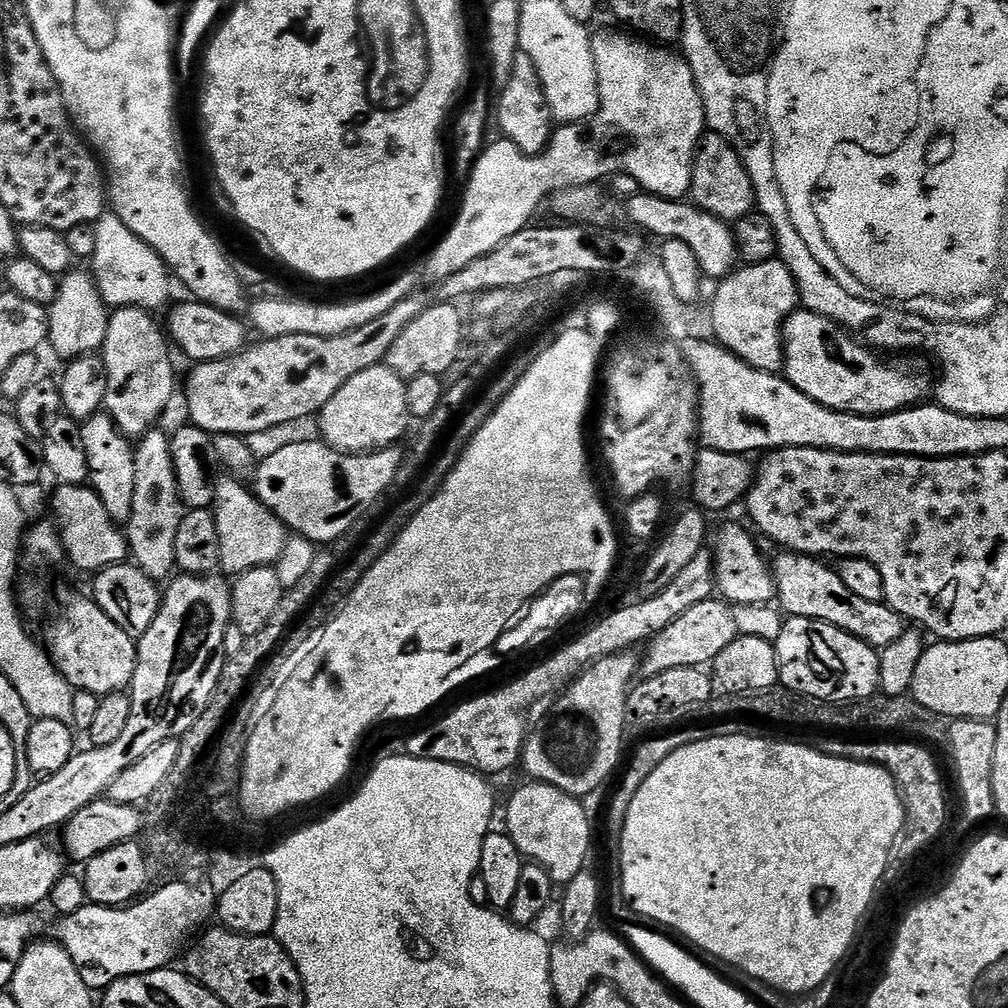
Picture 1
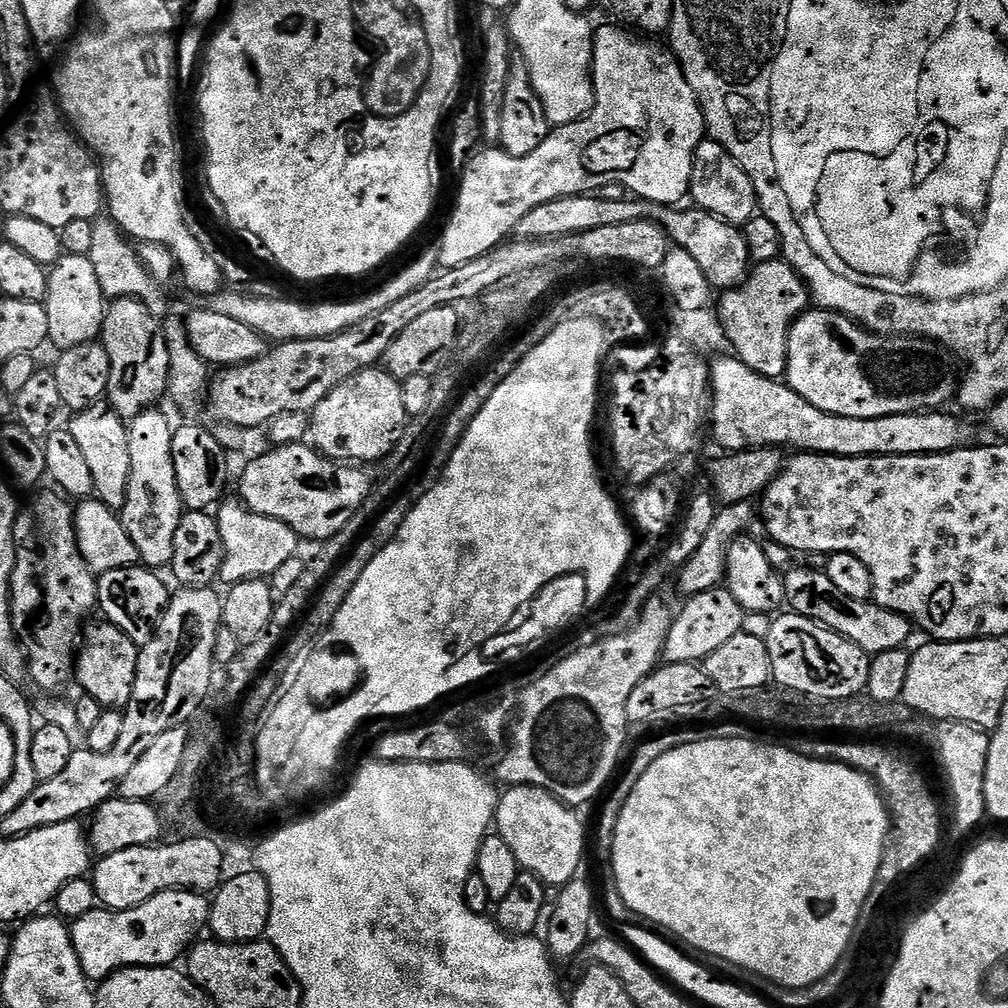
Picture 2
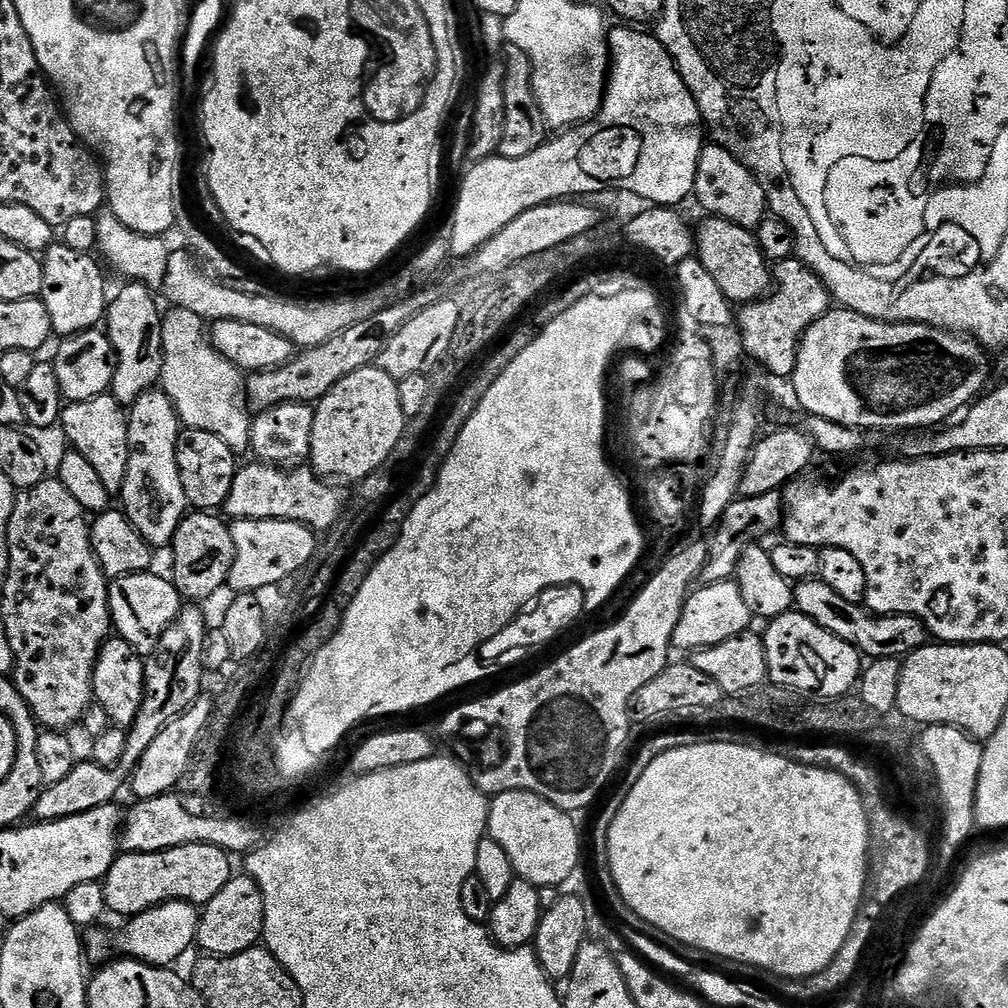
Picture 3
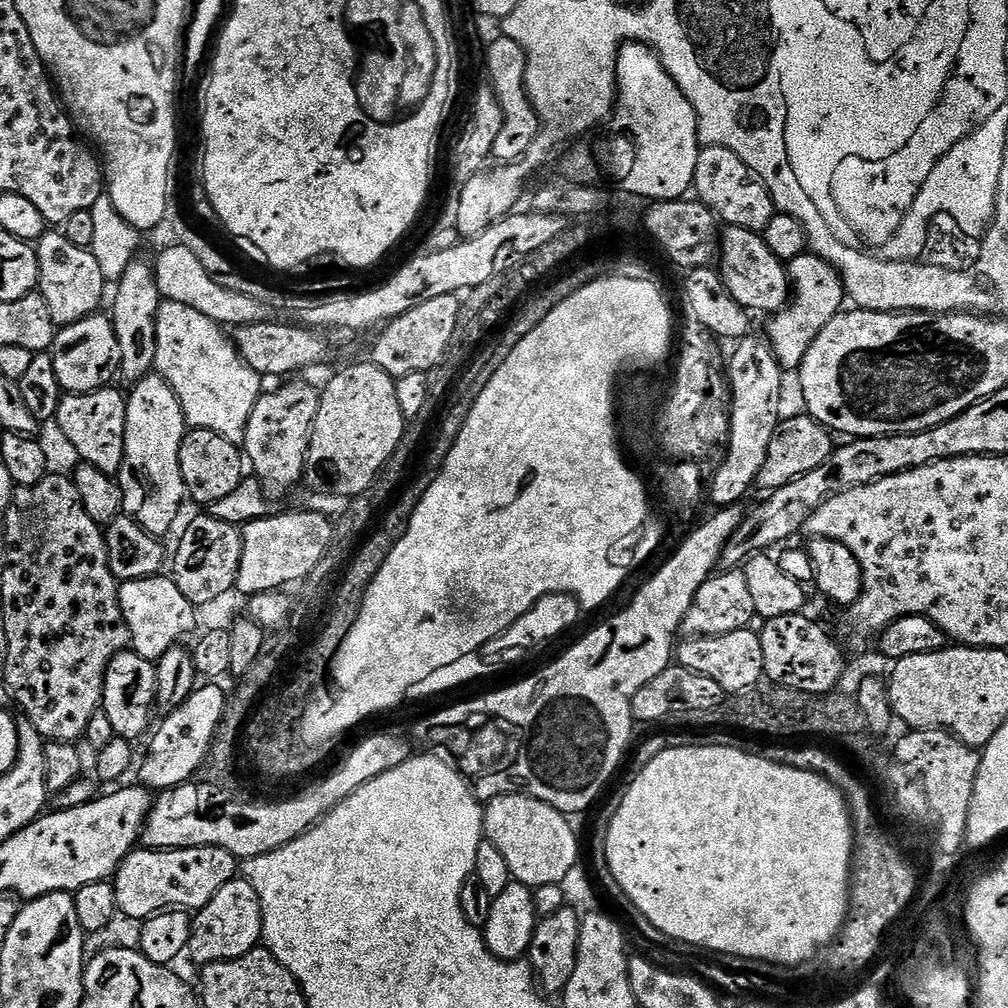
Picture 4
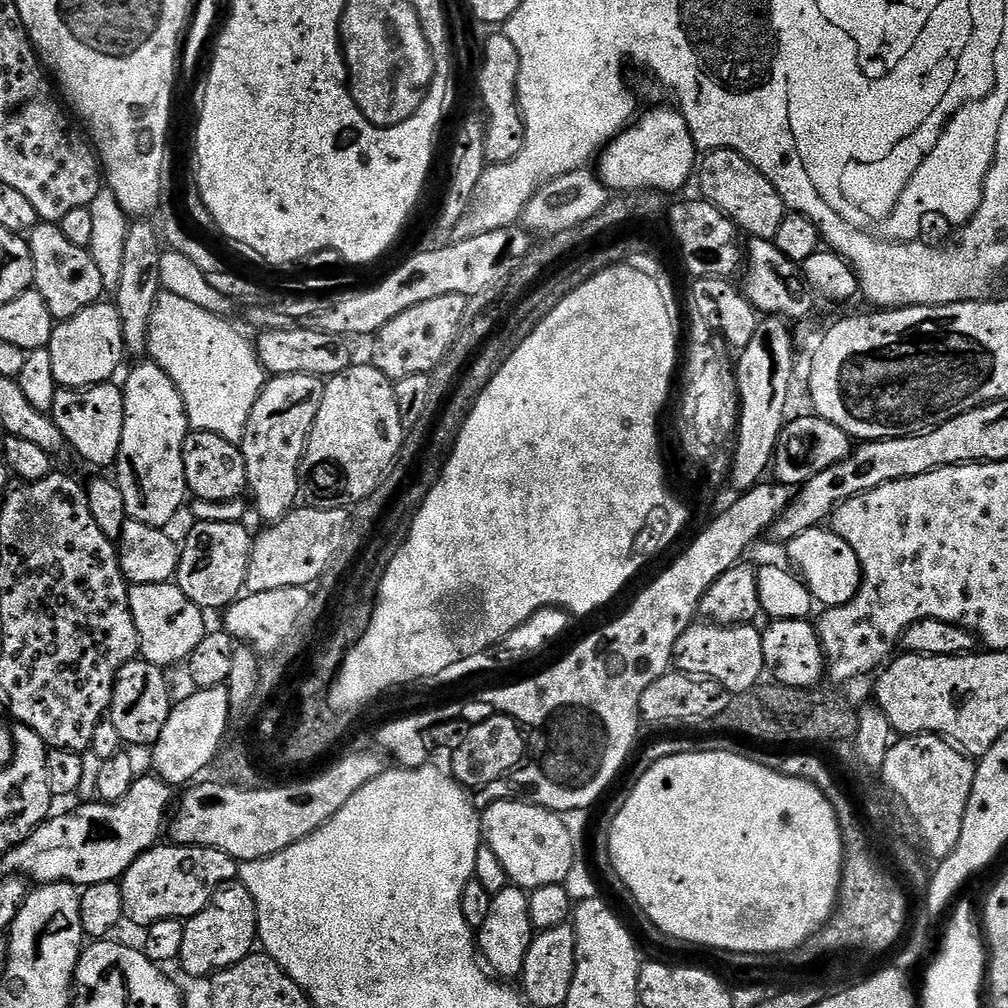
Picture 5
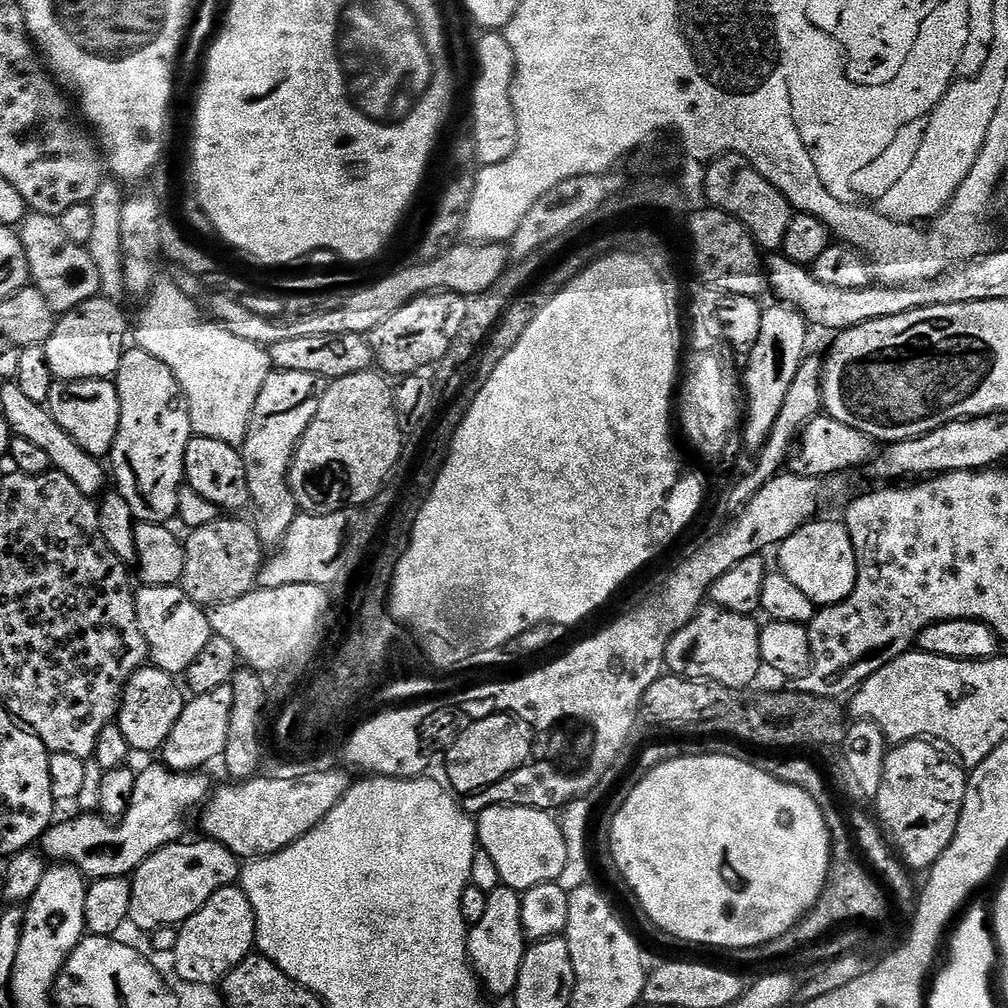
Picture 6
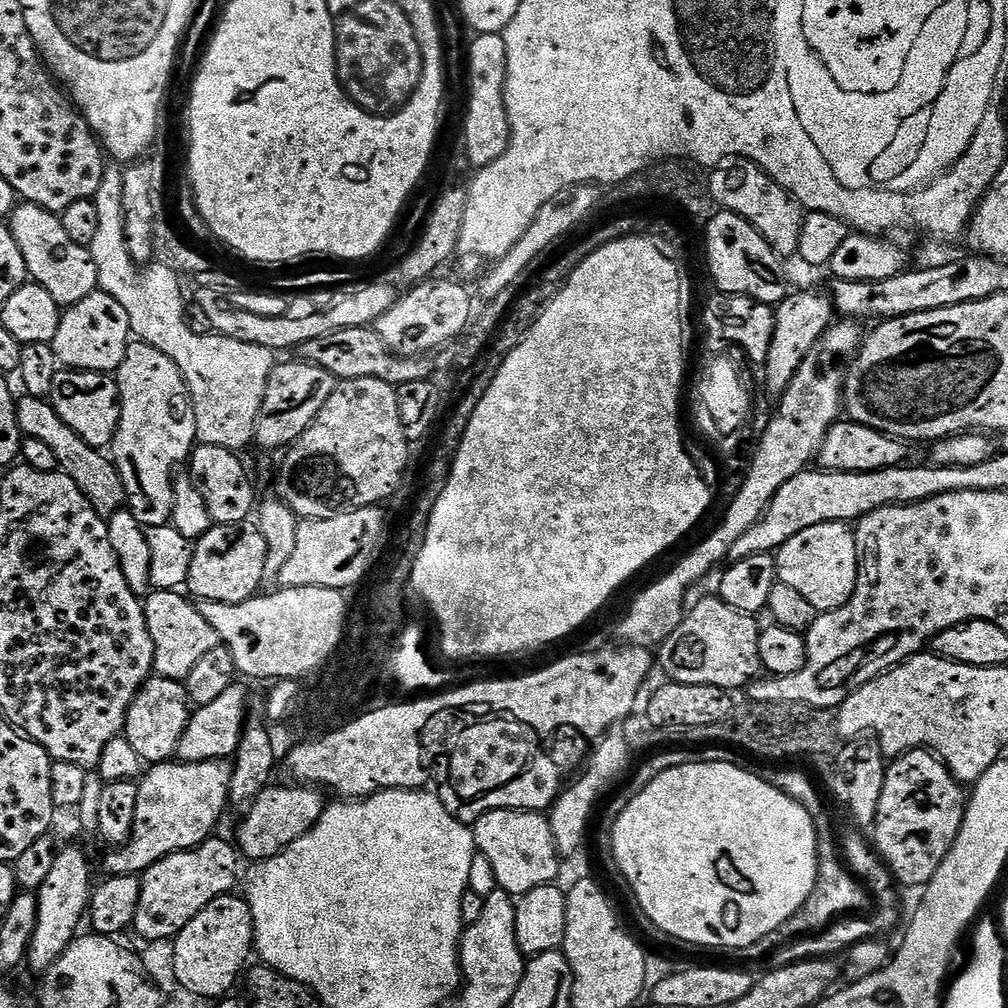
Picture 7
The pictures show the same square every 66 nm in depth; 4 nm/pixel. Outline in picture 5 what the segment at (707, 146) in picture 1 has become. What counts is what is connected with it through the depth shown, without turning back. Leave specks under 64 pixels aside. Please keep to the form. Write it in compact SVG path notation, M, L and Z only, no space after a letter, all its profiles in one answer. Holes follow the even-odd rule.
M725 148L714 149L699 161L698 180L699 176L699 195L722 210L722 214L726 214L745 237L775 241L778 225L786 214L784 199L749 160L742 158L742 154Z

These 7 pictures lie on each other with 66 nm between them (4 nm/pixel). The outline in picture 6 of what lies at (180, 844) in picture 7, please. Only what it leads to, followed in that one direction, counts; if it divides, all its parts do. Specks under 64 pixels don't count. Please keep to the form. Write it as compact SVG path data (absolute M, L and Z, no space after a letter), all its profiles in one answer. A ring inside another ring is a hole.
M163 763L152 764L143 773L136 777L134 794L130 798L128 813L113 822L99 814L76 814L73 820L64 820L53 823L52 827L42 837L42 852L49 861L71 864L83 874L89 881L101 880L107 876L131 877L146 858L150 858L158 850L162 850L167 844L177 843L188 824L188 815L192 811L203 809L208 802L208 797L214 791L214 783L208 776L203 776L203 771L197 770L191 774L186 772L174 772L171 768L165 768Z

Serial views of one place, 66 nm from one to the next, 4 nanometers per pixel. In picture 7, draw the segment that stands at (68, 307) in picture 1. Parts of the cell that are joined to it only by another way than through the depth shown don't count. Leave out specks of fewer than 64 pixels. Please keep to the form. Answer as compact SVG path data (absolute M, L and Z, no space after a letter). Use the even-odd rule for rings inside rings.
M20 202L12 210L10 227L14 242L18 242L18 250L22 250L22 258L26 258L29 277L41 284L54 302L71 306L97 291L98 270L94 266L91 251L67 236L57 213L47 212L37 204Z

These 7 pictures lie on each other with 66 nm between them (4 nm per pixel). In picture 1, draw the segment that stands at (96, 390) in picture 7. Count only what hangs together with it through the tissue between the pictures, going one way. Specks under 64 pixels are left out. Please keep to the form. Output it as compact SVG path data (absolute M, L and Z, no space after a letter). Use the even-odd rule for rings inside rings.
M101 410L80 424L82 443L86 445L86 462L90 487L102 498L102 506L106 506L106 514L110 514L112 523L127 525L130 514L134 510L134 470L136 469L136 453L129 437L120 431L120 427Z

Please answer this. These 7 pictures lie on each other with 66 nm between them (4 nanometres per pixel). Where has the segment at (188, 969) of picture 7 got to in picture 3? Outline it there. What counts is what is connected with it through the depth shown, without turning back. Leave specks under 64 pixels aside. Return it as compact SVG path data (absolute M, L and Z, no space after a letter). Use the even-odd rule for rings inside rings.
M236 874L226 882L226 886L222 886L222 890L218 890L218 894L214 894L214 898L210 898L208 904L203 905L195 943L198 948L200 946L201 949L199 951L201 953L209 956L233 956L234 954L242 954L242 950L250 950L257 947L261 943L263 935L264 895L262 890L258 886L258 882L254 882L251 876Z

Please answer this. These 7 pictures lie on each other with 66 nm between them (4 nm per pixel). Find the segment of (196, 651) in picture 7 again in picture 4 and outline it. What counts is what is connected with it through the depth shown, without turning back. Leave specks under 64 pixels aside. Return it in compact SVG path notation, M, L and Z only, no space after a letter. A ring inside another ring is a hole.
M157 574L141 580L125 580L120 584L120 609L132 635L131 651L153 662L160 661L162 654L166 654L166 650L177 647L183 641L180 639L190 635L196 628L197 609L186 598L186 594L182 594L182 590L178 590L175 579L165 576L164 574Z

